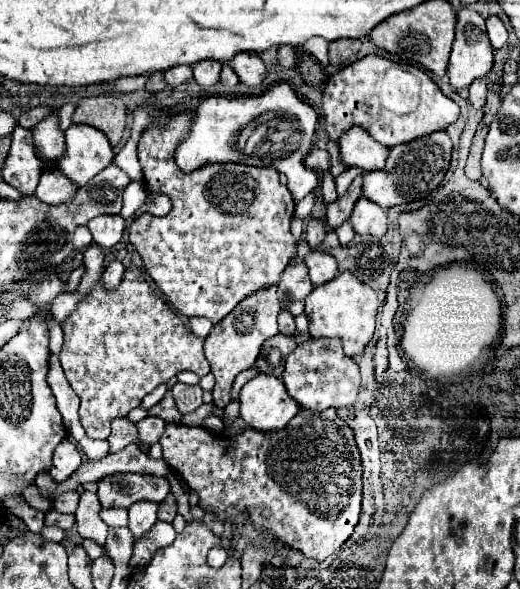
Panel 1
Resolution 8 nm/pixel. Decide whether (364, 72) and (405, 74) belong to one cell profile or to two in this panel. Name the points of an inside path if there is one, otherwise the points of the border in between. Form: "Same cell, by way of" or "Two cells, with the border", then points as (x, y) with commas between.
Same cell, by way of (369, 77)

